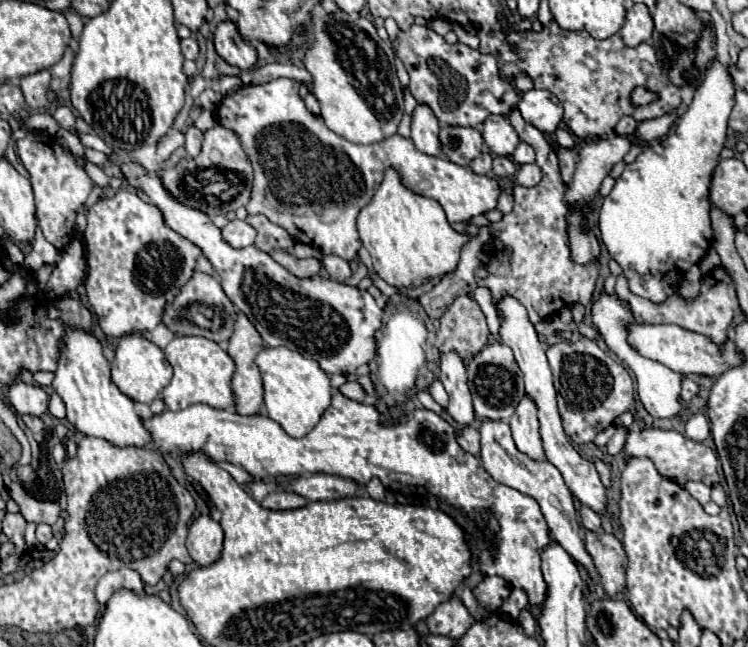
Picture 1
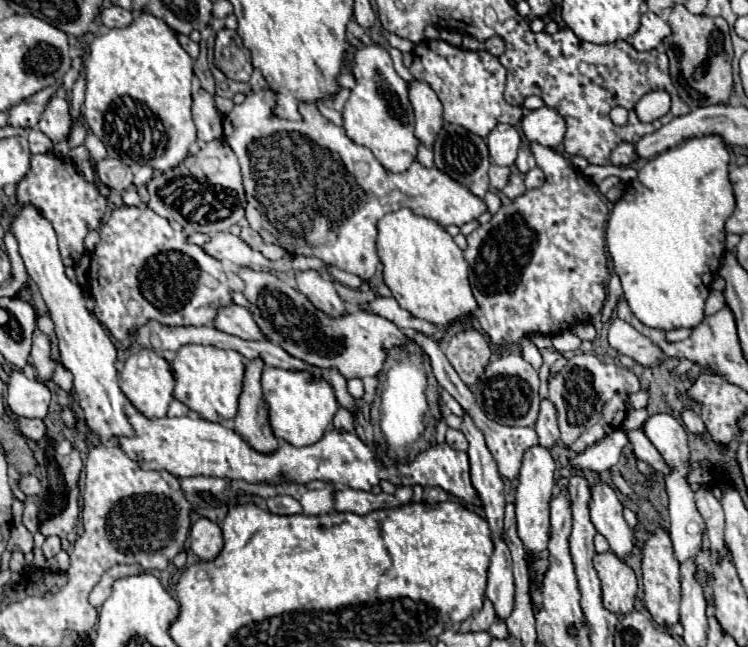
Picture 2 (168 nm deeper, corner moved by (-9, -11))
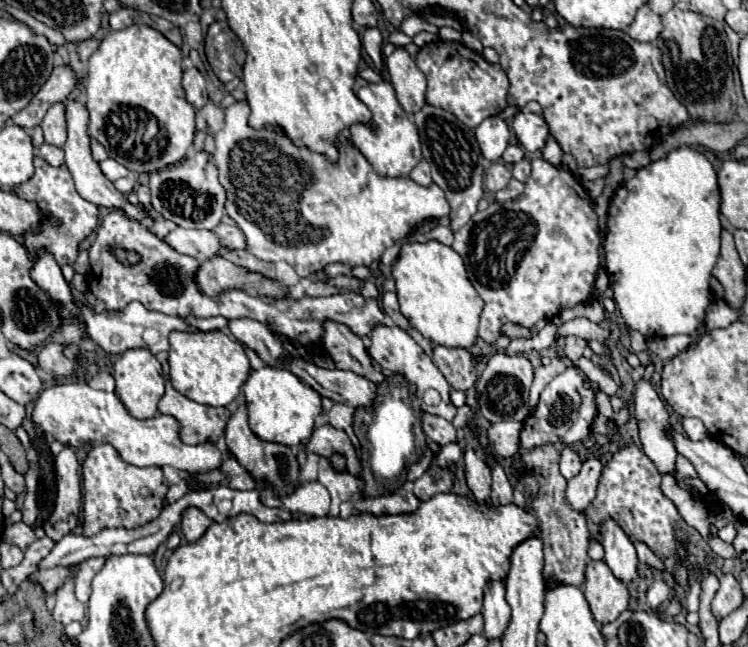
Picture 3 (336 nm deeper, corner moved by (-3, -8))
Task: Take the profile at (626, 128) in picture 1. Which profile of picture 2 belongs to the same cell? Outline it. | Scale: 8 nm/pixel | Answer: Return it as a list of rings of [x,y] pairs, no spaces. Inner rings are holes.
[[[622,142],[614,148],[612,152],[612,164],[614,166],[628,166],[632,160],[636,160],[636,152],[634,152],[634,144],[630,142]]]

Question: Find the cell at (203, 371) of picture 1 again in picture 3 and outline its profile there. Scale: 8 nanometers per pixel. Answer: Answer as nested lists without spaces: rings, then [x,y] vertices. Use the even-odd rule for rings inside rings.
[[[172,331],[170,333],[170,379],[172,385],[188,399],[212,407],[230,405],[250,373],[250,361],[246,349],[224,331]]]

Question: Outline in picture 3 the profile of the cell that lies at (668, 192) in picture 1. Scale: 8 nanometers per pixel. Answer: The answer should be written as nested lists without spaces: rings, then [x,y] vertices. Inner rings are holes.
[[[680,147],[672,153],[668,153],[664,159],[660,161],[654,161],[646,167],[642,167],[636,177],[632,177],[630,181],[624,181],[612,201],[610,201],[610,207],[608,207],[608,221],[606,221],[606,241],[604,241],[604,251],[606,251],[606,269],[610,273],[610,287],[614,291],[614,301],[616,301],[616,307],[620,309],[622,313],[622,319],[626,321],[628,327],[640,331],[642,335],[646,337],[670,337],[670,335],[692,335],[698,325],[704,321],[704,315],[706,315],[706,309],[710,307],[712,303],[712,291],[710,291],[710,275],[712,275],[712,267],[716,265],[718,261],[718,251],[720,251],[720,231],[722,231],[722,225],[720,225],[720,189],[718,189],[718,179],[716,179],[716,173],[710,165],[708,159],[704,159],[704,155],[700,155],[698,151],[690,149],[690,147]]]

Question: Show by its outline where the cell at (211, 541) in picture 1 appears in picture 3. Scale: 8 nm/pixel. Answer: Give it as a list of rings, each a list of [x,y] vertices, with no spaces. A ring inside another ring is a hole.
[[[196,507],[184,509],[180,527],[182,527],[184,537],[186,537],[190,543],[192,543],[192,541],[198,541],[210,525],[212,525],[212,519],[210,519],[204,511],[200,511],[200,509],[196,509]]]

